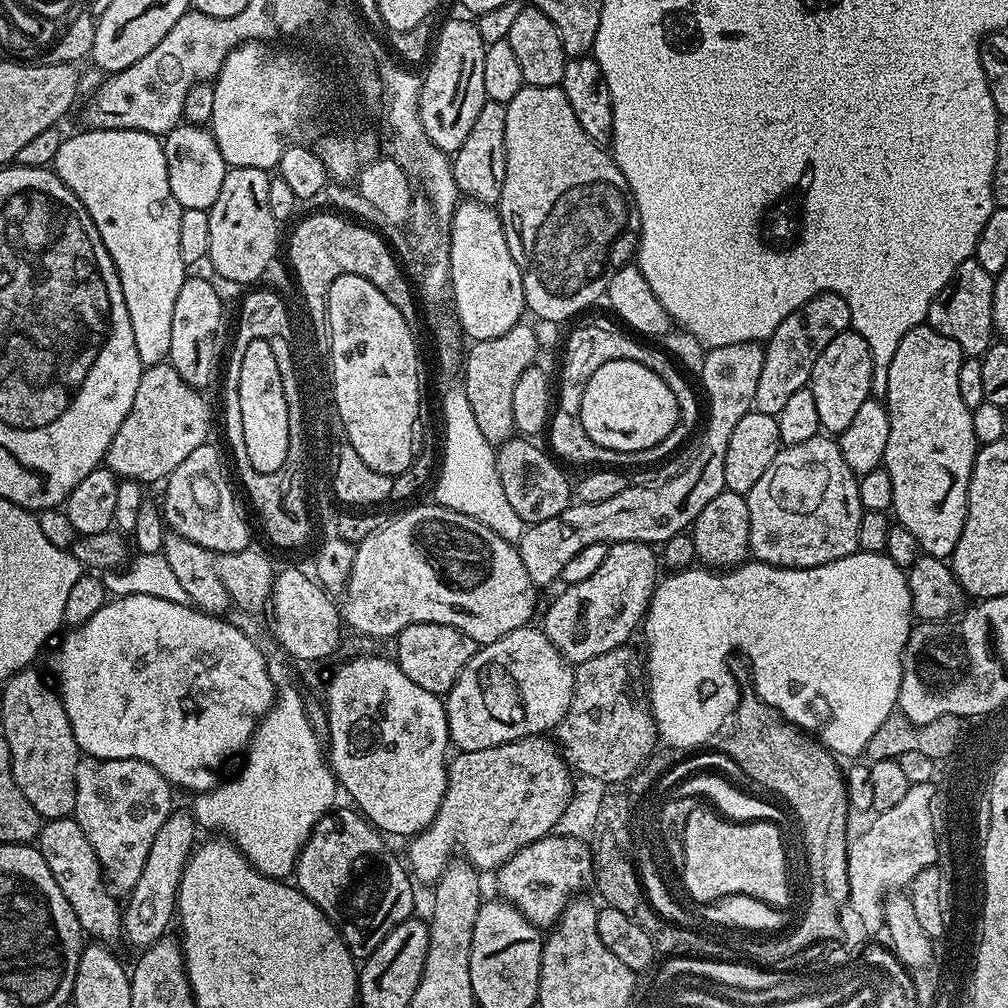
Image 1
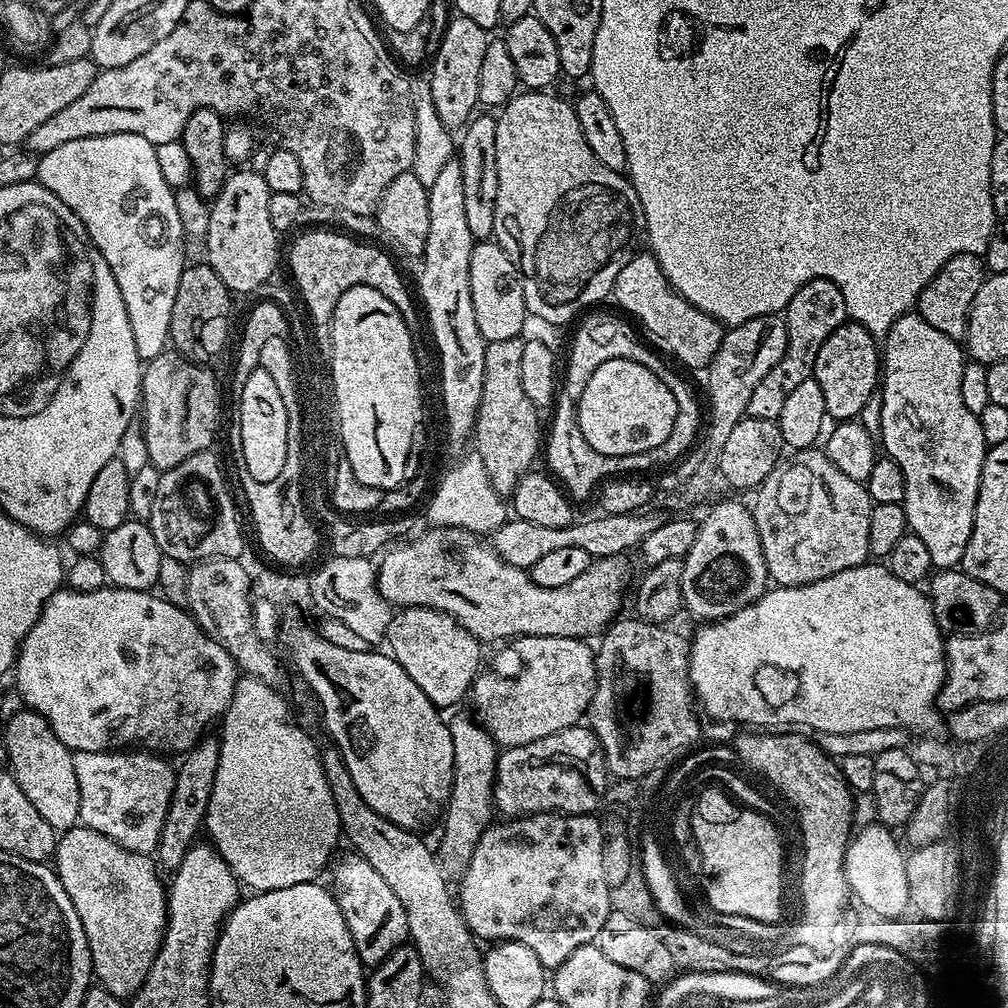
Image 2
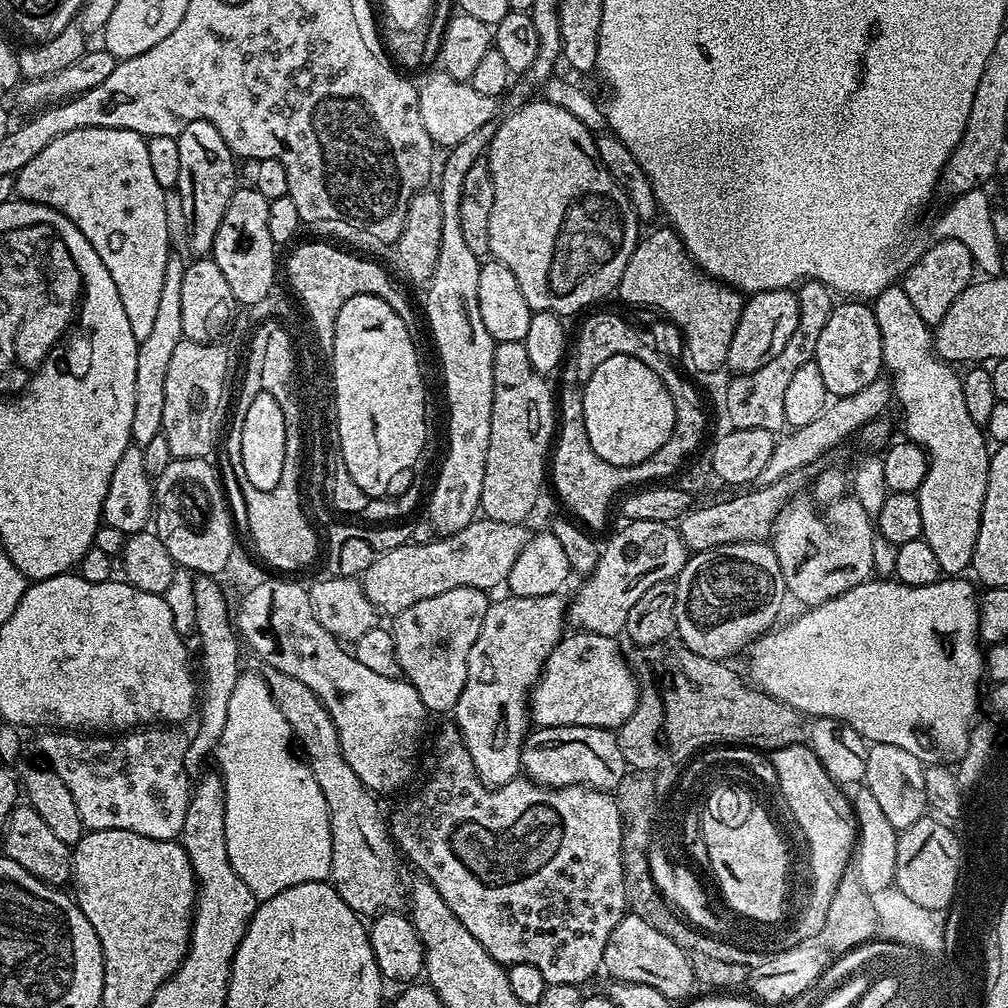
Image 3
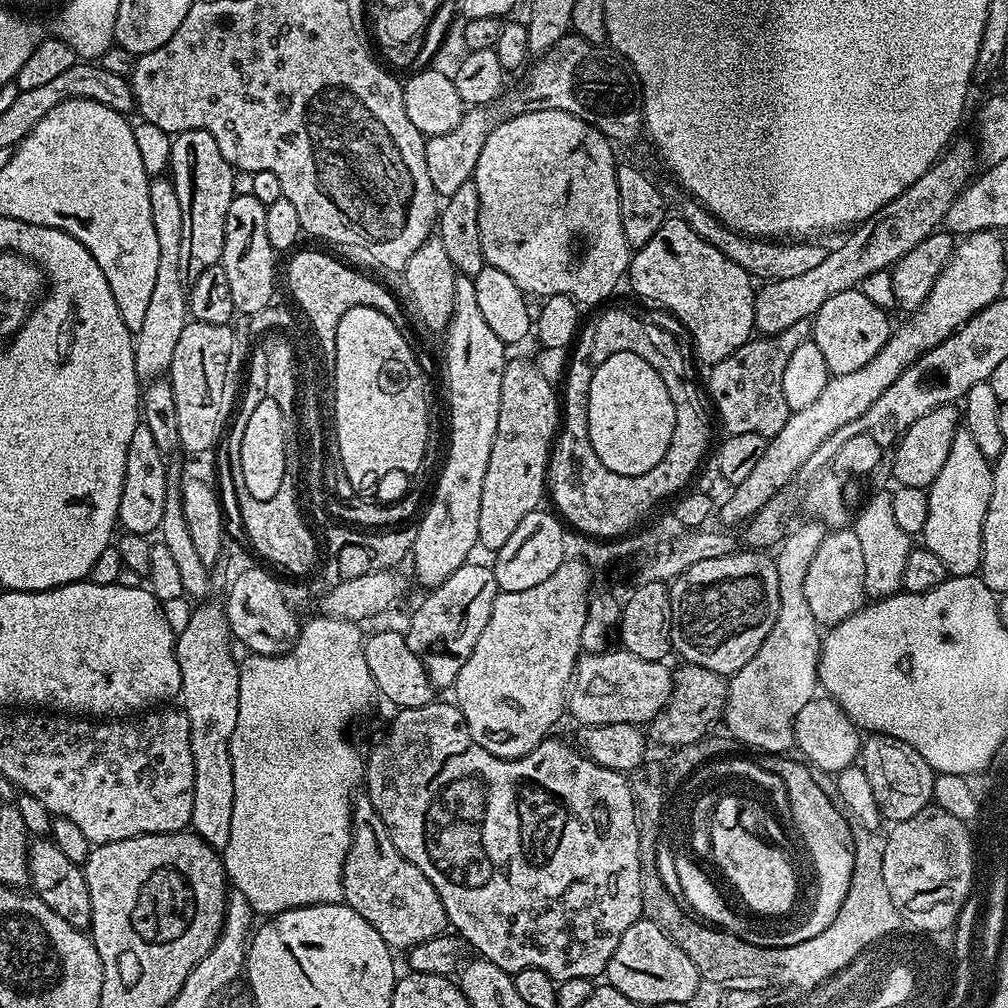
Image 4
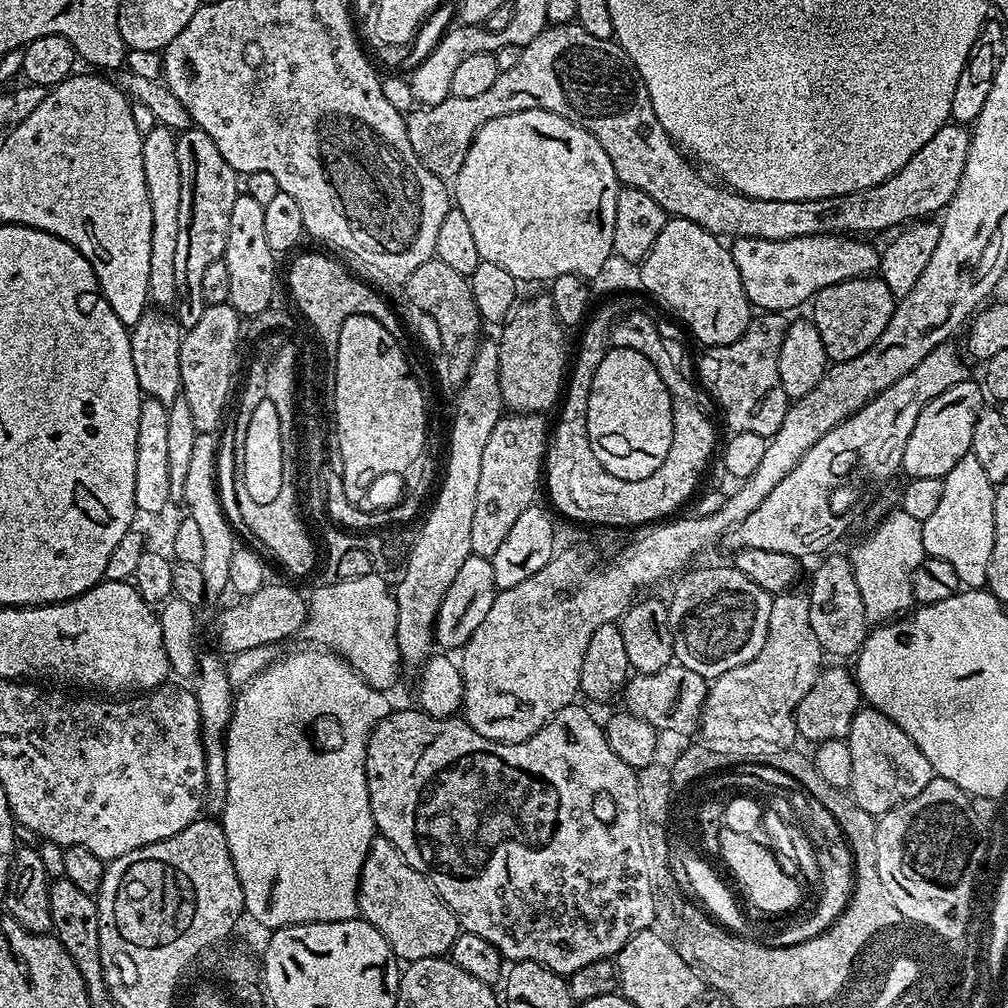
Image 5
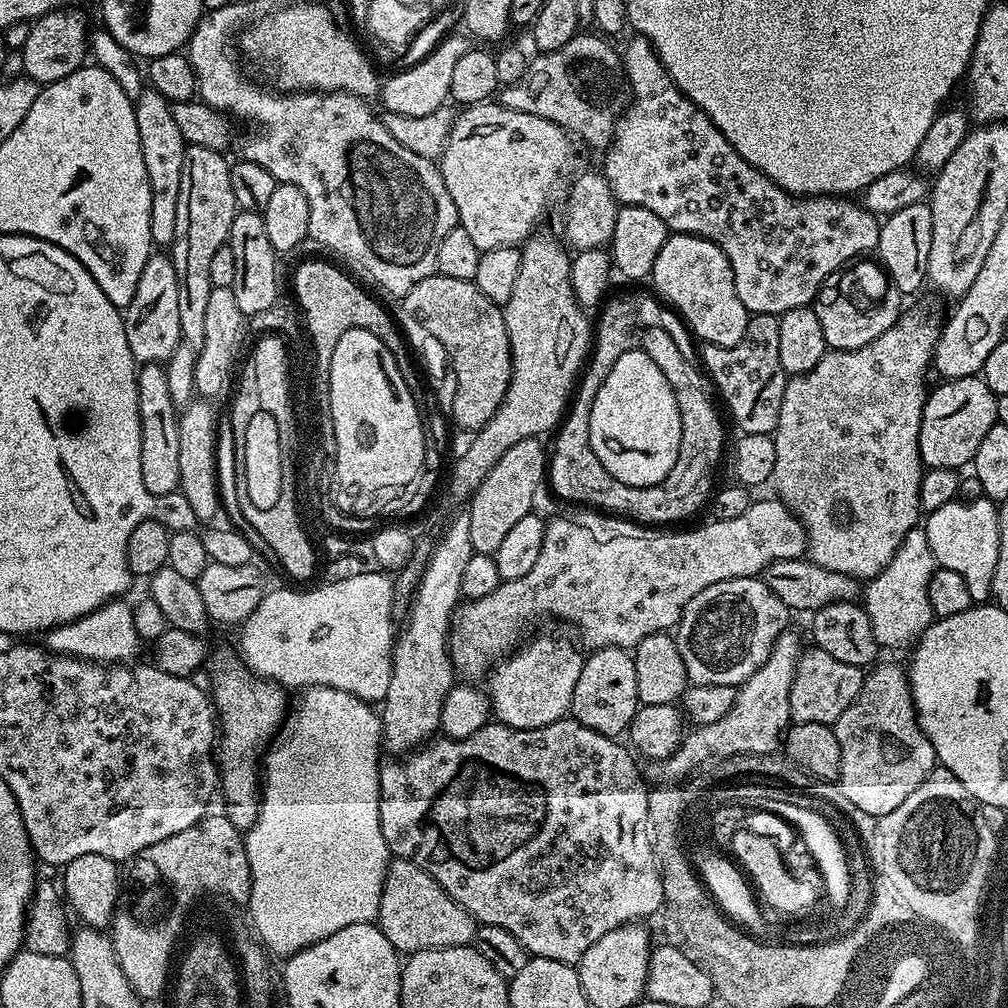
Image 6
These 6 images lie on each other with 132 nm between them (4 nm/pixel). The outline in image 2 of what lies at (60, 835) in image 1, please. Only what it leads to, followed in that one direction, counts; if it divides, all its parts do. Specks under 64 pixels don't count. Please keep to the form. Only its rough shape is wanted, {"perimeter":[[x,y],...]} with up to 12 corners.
{"perimeter":[[77,826],[54,871],[99,987],[127,1001],[168,925],[151,855]]}

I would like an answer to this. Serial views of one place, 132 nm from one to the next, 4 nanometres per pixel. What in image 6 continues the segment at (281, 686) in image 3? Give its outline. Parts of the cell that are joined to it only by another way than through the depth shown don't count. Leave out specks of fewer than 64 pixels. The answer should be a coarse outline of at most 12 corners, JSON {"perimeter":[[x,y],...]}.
{"perimeter":[[414,862],[389,863],[378,927],[397,953],[471,945],[475,918]]}

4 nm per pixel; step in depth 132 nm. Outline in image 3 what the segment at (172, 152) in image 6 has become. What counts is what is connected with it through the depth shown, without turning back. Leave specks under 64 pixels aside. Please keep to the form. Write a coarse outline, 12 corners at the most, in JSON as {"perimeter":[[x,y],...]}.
{"perimeter":[[185,257],[166,262],[162,302],[134,366],[132,444],[163,433],[166,369],[182,330]]}

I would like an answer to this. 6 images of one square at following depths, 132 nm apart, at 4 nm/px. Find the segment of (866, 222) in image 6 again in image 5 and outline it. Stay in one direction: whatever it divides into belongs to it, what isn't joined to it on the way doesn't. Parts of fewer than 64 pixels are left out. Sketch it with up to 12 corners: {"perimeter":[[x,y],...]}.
{"perimeter":[[852,234],[733,239],[753,309],[791,313],[880,271]]}

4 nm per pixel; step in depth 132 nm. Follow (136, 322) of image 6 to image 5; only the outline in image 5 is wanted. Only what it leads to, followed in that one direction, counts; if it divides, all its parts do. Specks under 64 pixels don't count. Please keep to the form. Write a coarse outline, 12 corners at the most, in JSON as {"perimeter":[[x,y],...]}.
{"perimeter":[[164,310],[130,329],[130,358],[147,399],[181,397],[182,329]]}

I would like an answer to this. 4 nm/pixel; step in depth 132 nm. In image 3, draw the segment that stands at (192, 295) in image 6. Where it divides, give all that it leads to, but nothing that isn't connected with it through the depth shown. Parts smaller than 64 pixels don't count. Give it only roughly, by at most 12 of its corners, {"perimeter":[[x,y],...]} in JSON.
{"perimeter":[[209,120],[176,137],[188,250],[204,258],[238,187]]}

